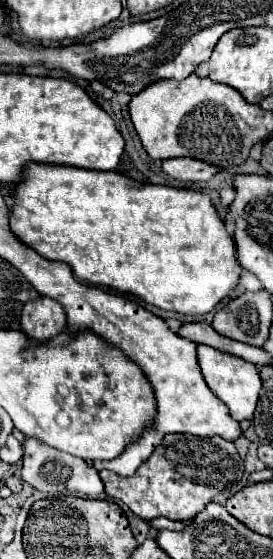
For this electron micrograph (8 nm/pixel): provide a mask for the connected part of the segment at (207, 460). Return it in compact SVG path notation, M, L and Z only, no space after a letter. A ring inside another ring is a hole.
M165 435L163 443L153 455L135 471L131 477L119 477L113 471L101 471L105 493L113 499L123 501L137 517L151 521L167 517L171 521L193 519L215 495L223 493L231 485L245 485L243 459L235 451L235 445L221 439L209 437L199 439L195 435Z

